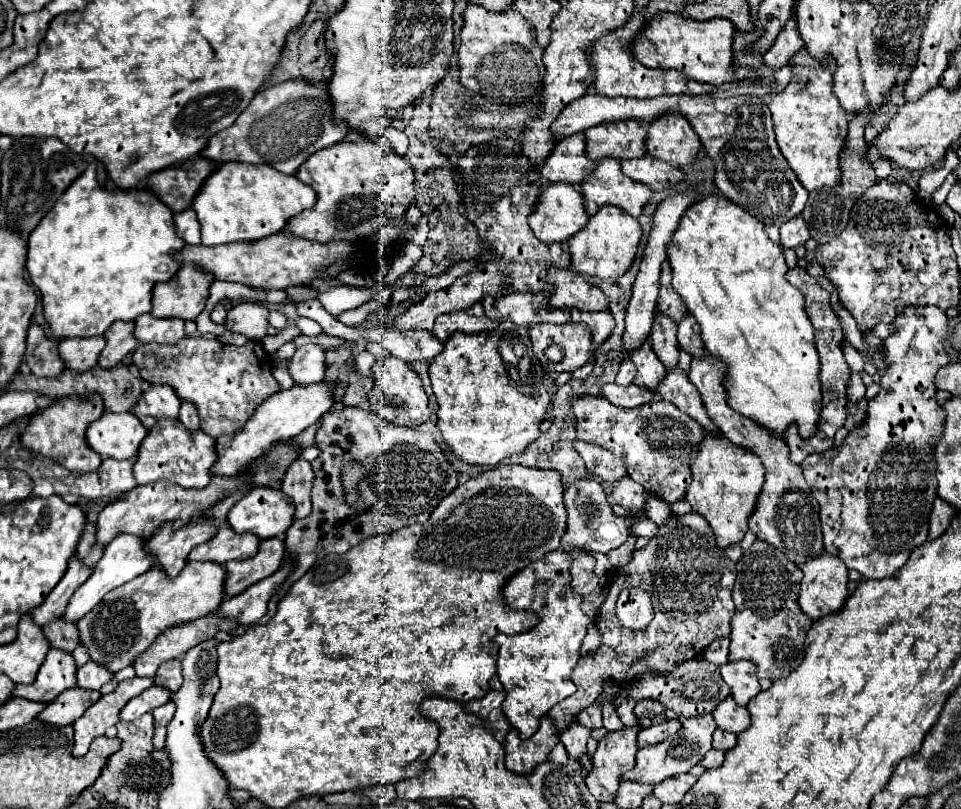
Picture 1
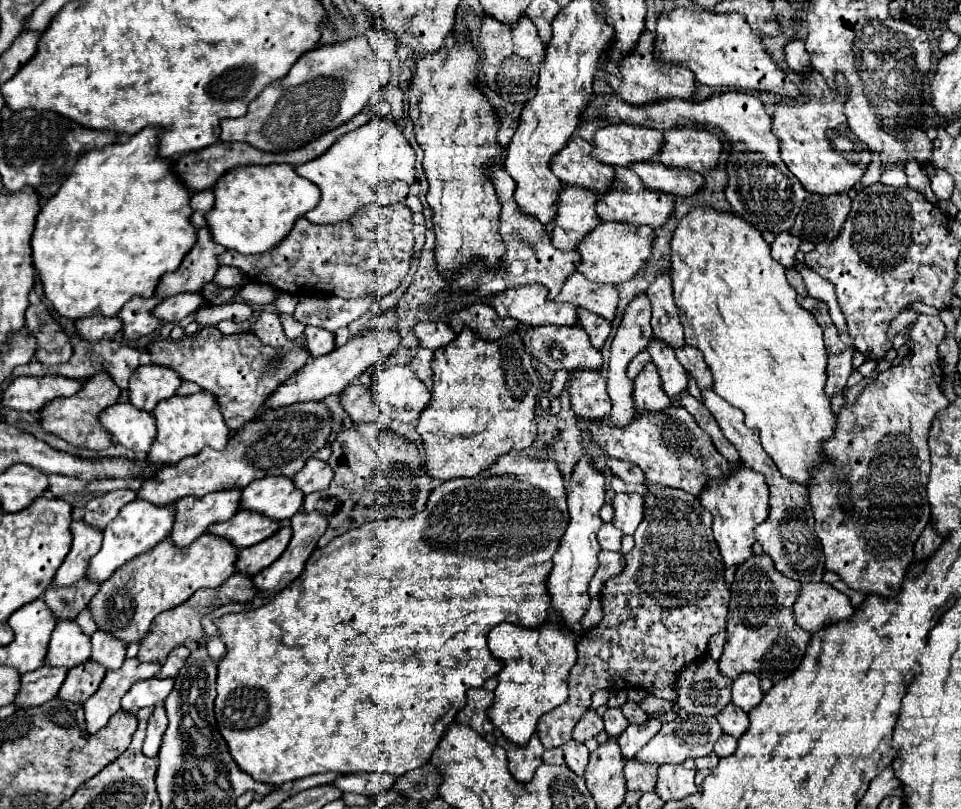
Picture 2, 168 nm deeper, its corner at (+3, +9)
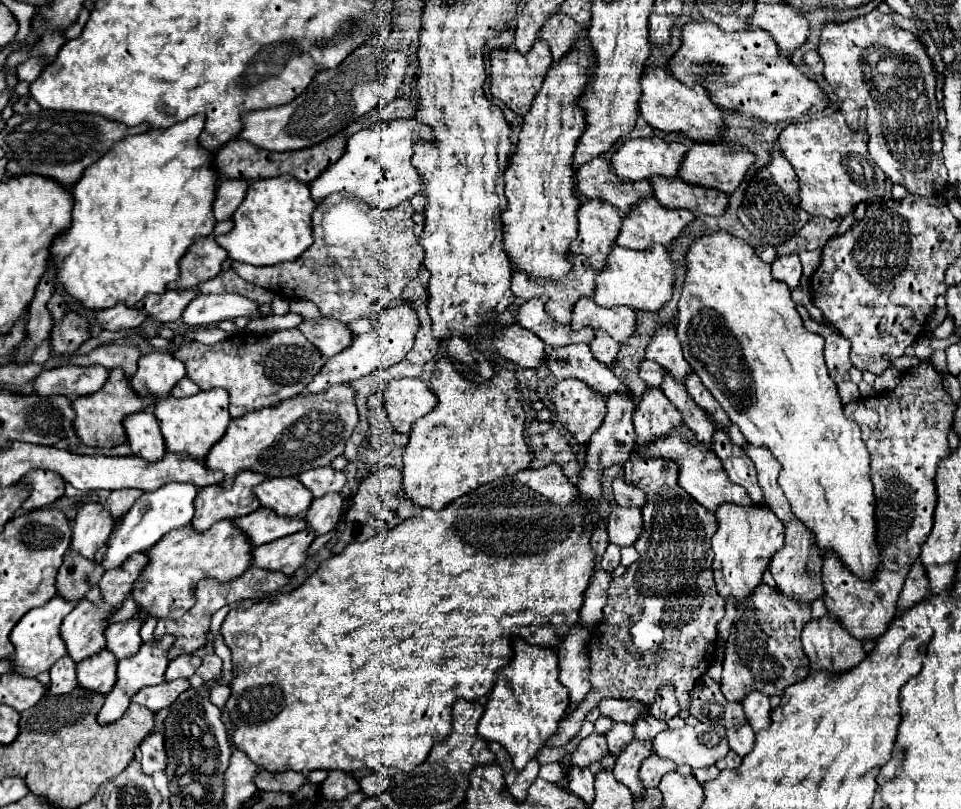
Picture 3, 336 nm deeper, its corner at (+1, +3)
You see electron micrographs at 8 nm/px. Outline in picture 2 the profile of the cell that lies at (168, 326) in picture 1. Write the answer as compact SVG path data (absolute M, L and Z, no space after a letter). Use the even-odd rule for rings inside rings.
M178 294L176 298L166 298L160 306L156 306L154 316L166 322L178 322L190 314L194 314L198 308L202 308L206 298L202 294Z

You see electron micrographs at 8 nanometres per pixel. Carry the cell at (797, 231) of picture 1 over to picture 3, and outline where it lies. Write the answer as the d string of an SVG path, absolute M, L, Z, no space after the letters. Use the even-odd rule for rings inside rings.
M786 254L786 256L776 256L772 262L772 274L776 280L786 282L790 288L796 288L802 276L802 266L798 260L798 254Z

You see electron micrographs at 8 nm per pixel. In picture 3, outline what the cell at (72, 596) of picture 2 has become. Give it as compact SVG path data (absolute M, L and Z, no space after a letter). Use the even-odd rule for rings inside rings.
M68 550L64 556L64 564L56 576L56 590L58 596L66 602L78 604L84 600L86 592L96 586L102 578L104 570L94 560L82 560L82 556L74 556L74 552Z

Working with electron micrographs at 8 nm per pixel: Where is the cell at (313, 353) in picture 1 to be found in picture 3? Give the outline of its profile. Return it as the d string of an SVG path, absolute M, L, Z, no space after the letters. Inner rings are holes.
M334 318L322 320L318 324L302 322L298 328L322 352L324 362L328 358L336 356L338 352L342 352L344 348L348 348L350 342L352 342L352 332L348 330L348 326L338 322L338 320L334 320Z

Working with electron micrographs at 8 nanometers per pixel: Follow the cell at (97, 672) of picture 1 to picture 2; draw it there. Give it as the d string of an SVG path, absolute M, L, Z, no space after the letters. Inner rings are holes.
M96 630L92 634L92 660L100 662L108 670L118 670L120 664L126 658L126 646L124 642L116 642L110 634L102 634L102 630Z

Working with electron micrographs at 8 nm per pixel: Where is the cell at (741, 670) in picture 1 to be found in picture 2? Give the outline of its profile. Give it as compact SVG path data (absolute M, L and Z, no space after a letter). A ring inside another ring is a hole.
M740 674L732 684L732 702L742 708L744 712L750 712L762 702L762 690L760 680L754 674Z

